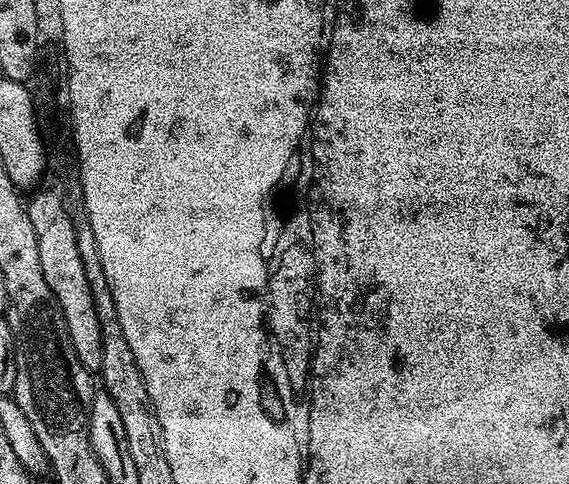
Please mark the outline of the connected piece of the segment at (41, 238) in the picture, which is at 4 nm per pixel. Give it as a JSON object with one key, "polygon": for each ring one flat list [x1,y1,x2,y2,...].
{"polygon":[[36,189,32,193,36,194,27,202,29,220,33,220,33,232,37,232,37,253,41,256,41,272,45,272,45,284,49,284,49,292,53,292,65,316,69,340,73,344,73,352,77,352,77,360,81,360,86,370,97,372,101,368,101,320,97,320,97,304,93,304,93,292,89,290,85,264,81,262,81,251,77,248,77,232,73,230,73,220,69,216,62,193,58,189,56,191,43,189]]}

